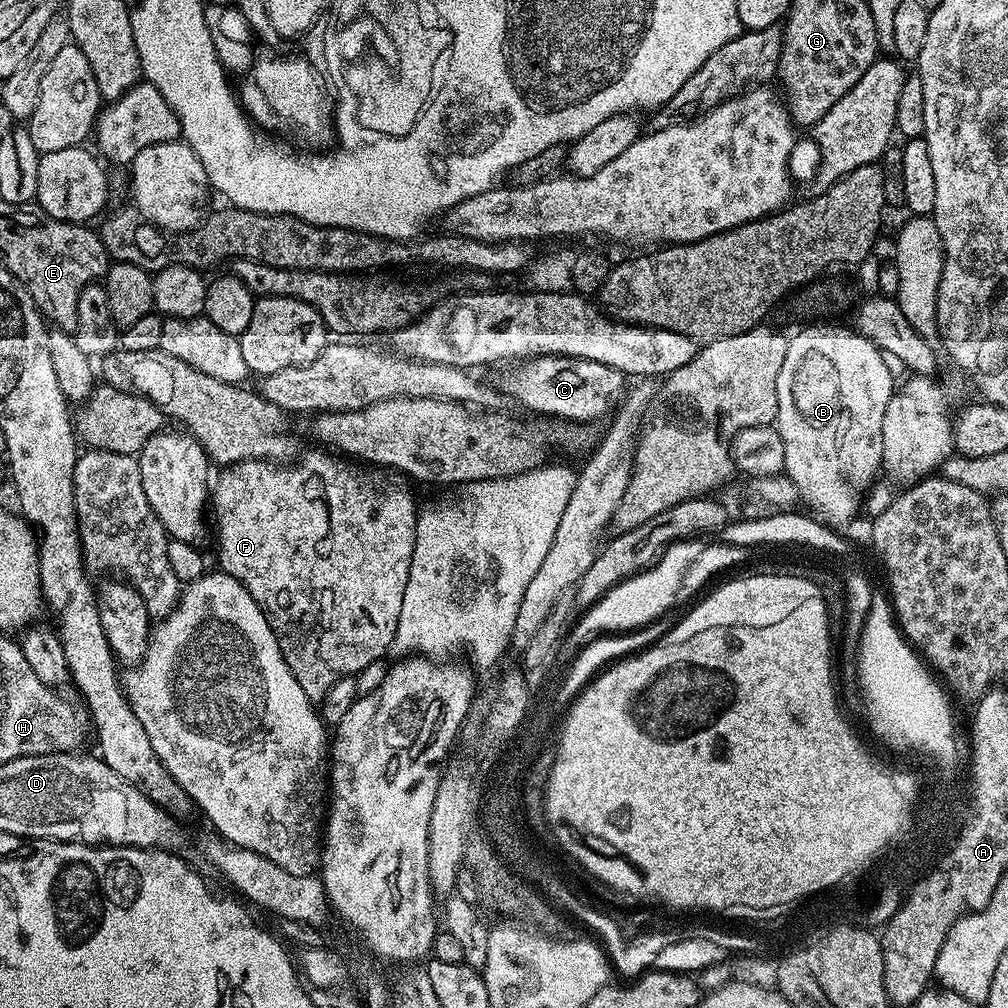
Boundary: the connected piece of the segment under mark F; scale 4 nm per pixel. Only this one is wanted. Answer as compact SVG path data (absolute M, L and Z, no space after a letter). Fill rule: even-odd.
M305 451L298 462L273 462L270 460L243 460L240 464L229 464L223 469L220 477L215 477L214 487L210 492L210 502L216 506L216 524L220 527L220 564L219 567L242 586L258 602L258 606L266 614L274 634L278 638L278 646L282 650L282 658L286 658L286 666L298 678L298 686L306 690L313 702L324 699L326 690L334 686L344 676L356 676L370 662L378 662L389 655L394 642L394 630L398 626L398 614L402 614L402 594L406 590L406 578L410 578L410 558L414 554L416 541L416 518L418 503L400 484L388 480L384 488L380 488L380 480L368 472L355 472L349 461L335 460L324 452Z

